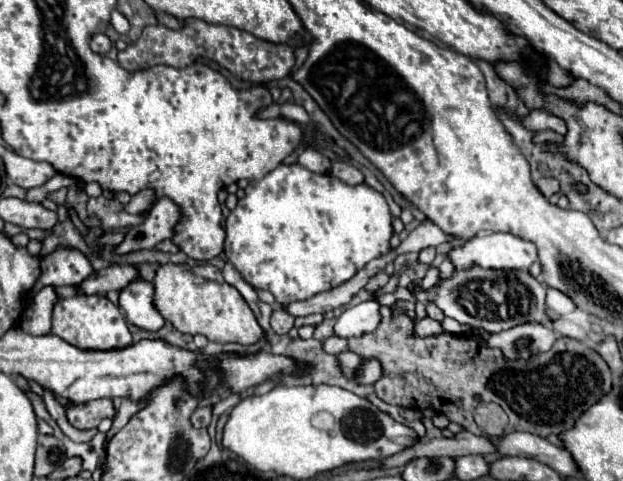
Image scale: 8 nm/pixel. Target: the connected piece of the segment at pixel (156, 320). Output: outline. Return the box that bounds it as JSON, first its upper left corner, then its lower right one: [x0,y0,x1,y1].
[119,278,165,332]

